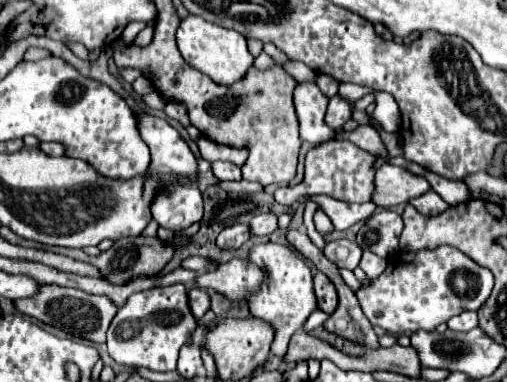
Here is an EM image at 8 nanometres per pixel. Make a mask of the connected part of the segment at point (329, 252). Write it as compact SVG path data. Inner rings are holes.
M336 239L336 241L326 243L326 247L322 249L322 253L336 267L346 267L350 271L354 271L358 267L358 261L362 257L362 249L358 247L358 243L348 241L348 239Z

